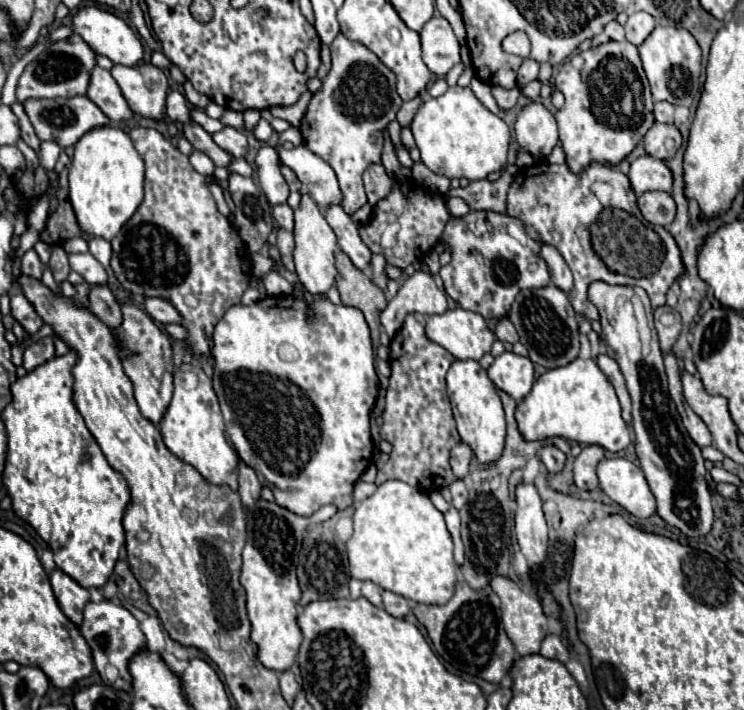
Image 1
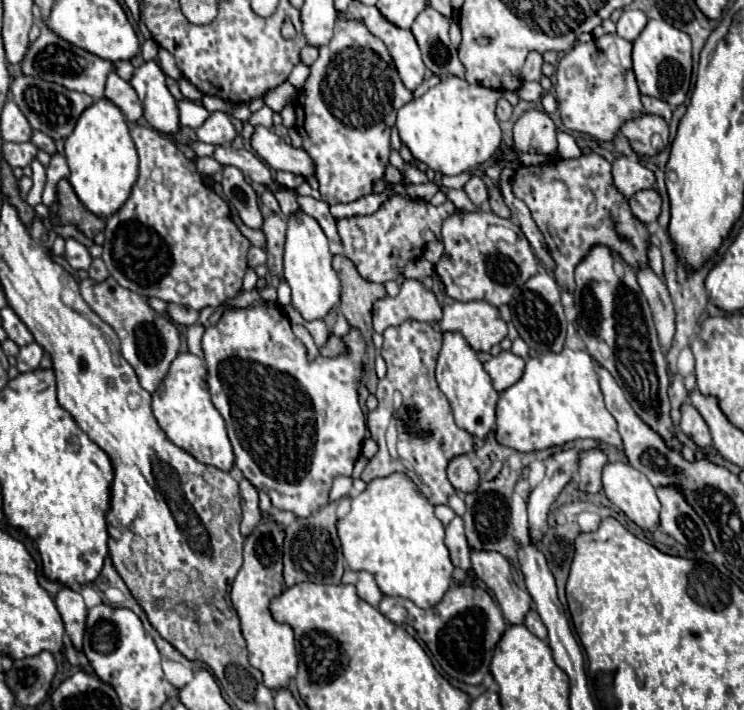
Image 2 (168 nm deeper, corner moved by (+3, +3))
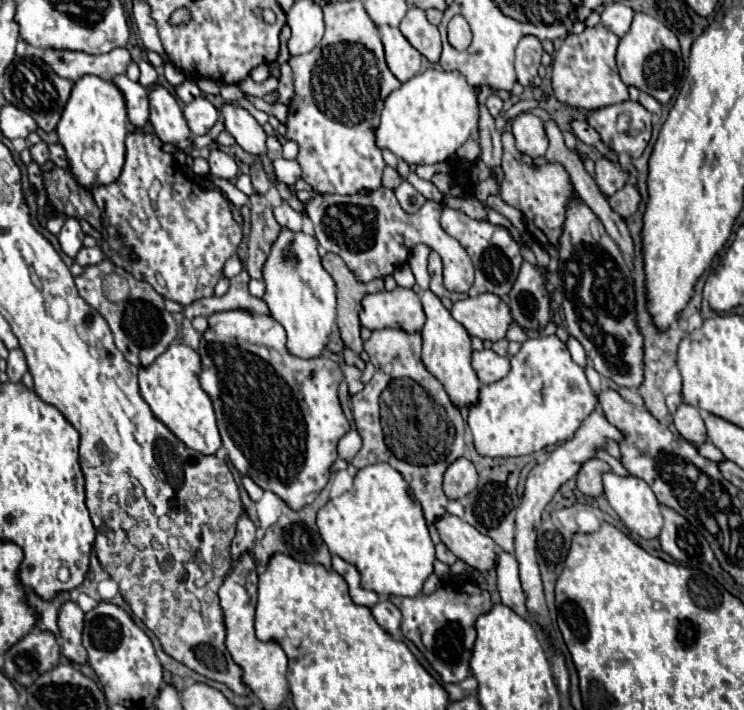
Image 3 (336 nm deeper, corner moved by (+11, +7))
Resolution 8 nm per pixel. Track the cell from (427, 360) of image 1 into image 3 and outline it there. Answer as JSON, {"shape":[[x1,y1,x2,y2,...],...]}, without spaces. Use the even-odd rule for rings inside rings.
{"shape":[[394,328,374,330,372,336,364,342,364,350,370,356,376,372,372,380,364,384,364,390,352,396,352,414,356,430,362,438,362,448,354,456,352,464,356,468,364,468,376,462,392,464,410,484,416,500,422,506,426,524,432,526,436,516,446,514,448,498,442,492,442,476,446,468,464,454,466,424,460,416,460,410,446,394,444,386,424,368,420,360,420,346,422,336,418,332,406,334]]}

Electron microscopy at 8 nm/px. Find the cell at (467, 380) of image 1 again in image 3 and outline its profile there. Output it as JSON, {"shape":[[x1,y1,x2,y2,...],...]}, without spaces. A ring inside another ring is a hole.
{"shape":[[424,290,420,296,422,302,422,310,426,314,426,322,420,330,422,334,422,362,428,368,430,374,434,374,440,384,444,386,444,390,448,392,448,396,452,398,452,402,456,406,468,406,472,404,472,400,476,400,478,396,478,388,480,388,480,380,474,372,474,368,470,366,470,356,472,356,472,346,470,346,470,336,466,332,466,328,456,322,452,318,452,314,442,306,440,298,432,292,432,290]]}

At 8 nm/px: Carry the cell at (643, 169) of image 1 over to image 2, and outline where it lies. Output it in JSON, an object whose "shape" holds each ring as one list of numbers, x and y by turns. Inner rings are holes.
{"shape":[[620,156,620,158,614,160,614,164,612,164,612,176,614,176,616,188,626,198,630,198,632,194,636,194,638,190,654,188,654,184,656,184,656,176,654,176,652,170,648,170,638,160,630,160,626,156]]}

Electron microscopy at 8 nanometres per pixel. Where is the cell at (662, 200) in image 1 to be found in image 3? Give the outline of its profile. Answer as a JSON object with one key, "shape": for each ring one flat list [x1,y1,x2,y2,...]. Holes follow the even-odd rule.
{"shape":[[626,184,626,186,620,188,614,196,608,198,608,204,610,204,610,208,612,208,616,214,620,214,622,218,628,218,628,216,632,216,632,214,638,210,640,194,638,194,636,186]]}

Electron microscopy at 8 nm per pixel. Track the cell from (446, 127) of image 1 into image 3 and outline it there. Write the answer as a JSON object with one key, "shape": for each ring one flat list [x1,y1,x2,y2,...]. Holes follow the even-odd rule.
{"shape":[[428,68,384,100,380,126,376,128,376,146,386,148,410,166,438,164,456,154,456,150,478,130,476,90,460,72]]}

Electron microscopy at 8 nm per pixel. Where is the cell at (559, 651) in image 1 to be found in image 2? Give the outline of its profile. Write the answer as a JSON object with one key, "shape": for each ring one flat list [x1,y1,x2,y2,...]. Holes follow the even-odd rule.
{"shape":[[530,610,530,612,528,612,524,626,526,626,534,636,538,636,540,640,546,640,546,638,548,638,548,632,546,632,546,628,544,628,544,624,542,624,542,620,540,620,540,616,538,616,536,610]]}

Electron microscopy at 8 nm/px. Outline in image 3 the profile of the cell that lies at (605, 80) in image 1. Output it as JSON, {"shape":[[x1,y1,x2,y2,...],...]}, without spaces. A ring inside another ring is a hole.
{"shape":[[602,24,586,28,582,34,568,34,560,50,554,54,552,62,552,86,556,98,586,112,628,100,628,88,620,80,614,60,616,46,618,36,614,32,608,32,608,28]]}

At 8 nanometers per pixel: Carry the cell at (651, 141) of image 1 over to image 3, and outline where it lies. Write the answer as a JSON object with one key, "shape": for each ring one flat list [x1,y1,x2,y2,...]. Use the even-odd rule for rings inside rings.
{"shape":[[620,102,596,108,588,112,586,122,600,134,600,140,614,150,616,154,628,154,630,158,638,158,652,132,652,114,632,102]]}

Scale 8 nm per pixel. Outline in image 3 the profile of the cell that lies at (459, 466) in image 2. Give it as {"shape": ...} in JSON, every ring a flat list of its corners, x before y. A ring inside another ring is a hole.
{"shape":[[458,458,452,462,444,474,444,494,450,500,458,500,468,496,478,484,478,474,476,468,470,460]]}

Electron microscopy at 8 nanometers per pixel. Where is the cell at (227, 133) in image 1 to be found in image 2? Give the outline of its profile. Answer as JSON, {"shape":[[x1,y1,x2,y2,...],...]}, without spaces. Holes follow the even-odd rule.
{"shape":[[212,112,212,116,196,130,198,140,214,146,228,146,236,138,236,130,224,112]]}

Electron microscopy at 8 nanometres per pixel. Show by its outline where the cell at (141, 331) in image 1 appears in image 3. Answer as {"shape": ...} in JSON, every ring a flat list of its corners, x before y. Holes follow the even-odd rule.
{"shape":[[104,258,100,264,94,266,86,266,84,274,80,274,76,278,76,286,80,296,92,306,96,308,108,322,112,334,114,334,114,342,116,348,124,354,124,358,138,366,150,366,176,338,178,334,178,326,174,316,164,308,164,298,144,280,136,280,128,274,128,282,130,282,130,296,124,302,110,302,104,292,102,292,102,278,110,272,118,272,116,264,112,264,108,258]]}

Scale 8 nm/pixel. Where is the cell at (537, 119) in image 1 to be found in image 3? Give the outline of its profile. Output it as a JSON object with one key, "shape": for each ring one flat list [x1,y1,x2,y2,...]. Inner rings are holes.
{"shape":[[530,112,518,114,512,120,512,134,516,138,516,148,530,158,540,158,546,154,548,138,544,136,544,124]]}

